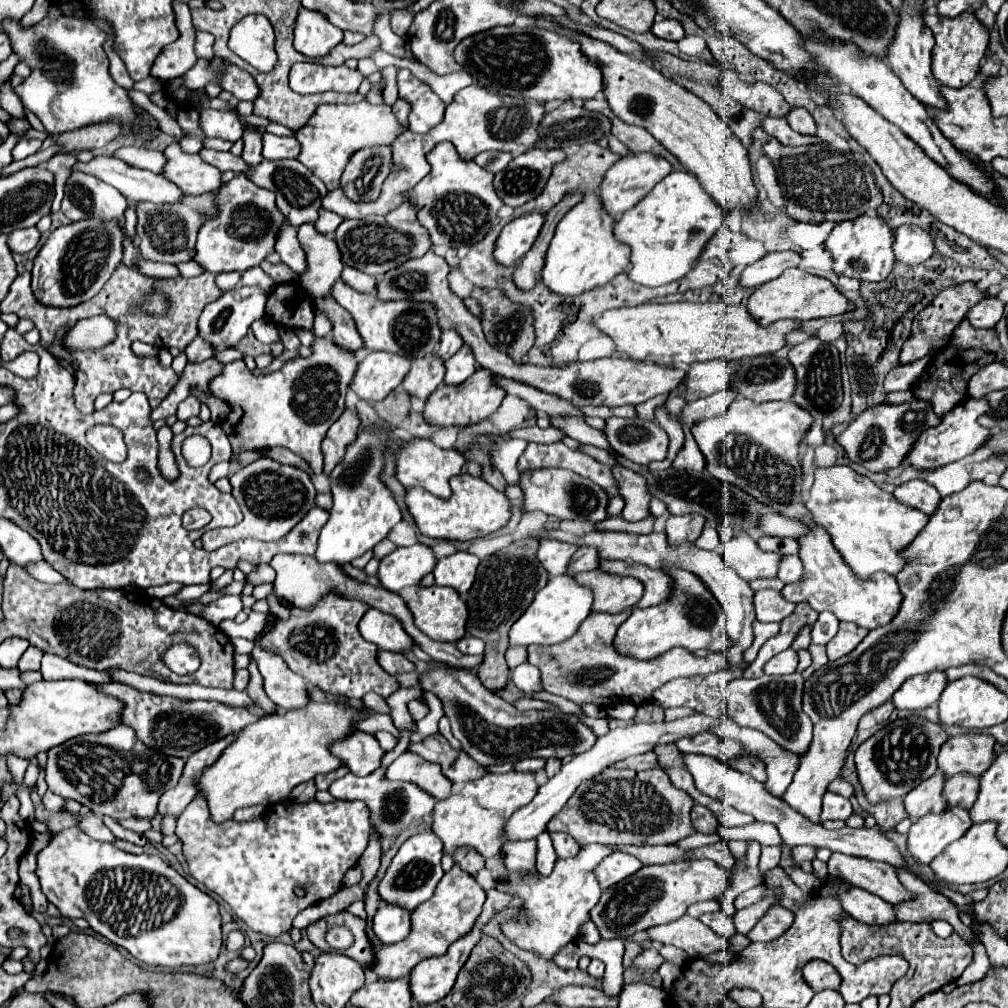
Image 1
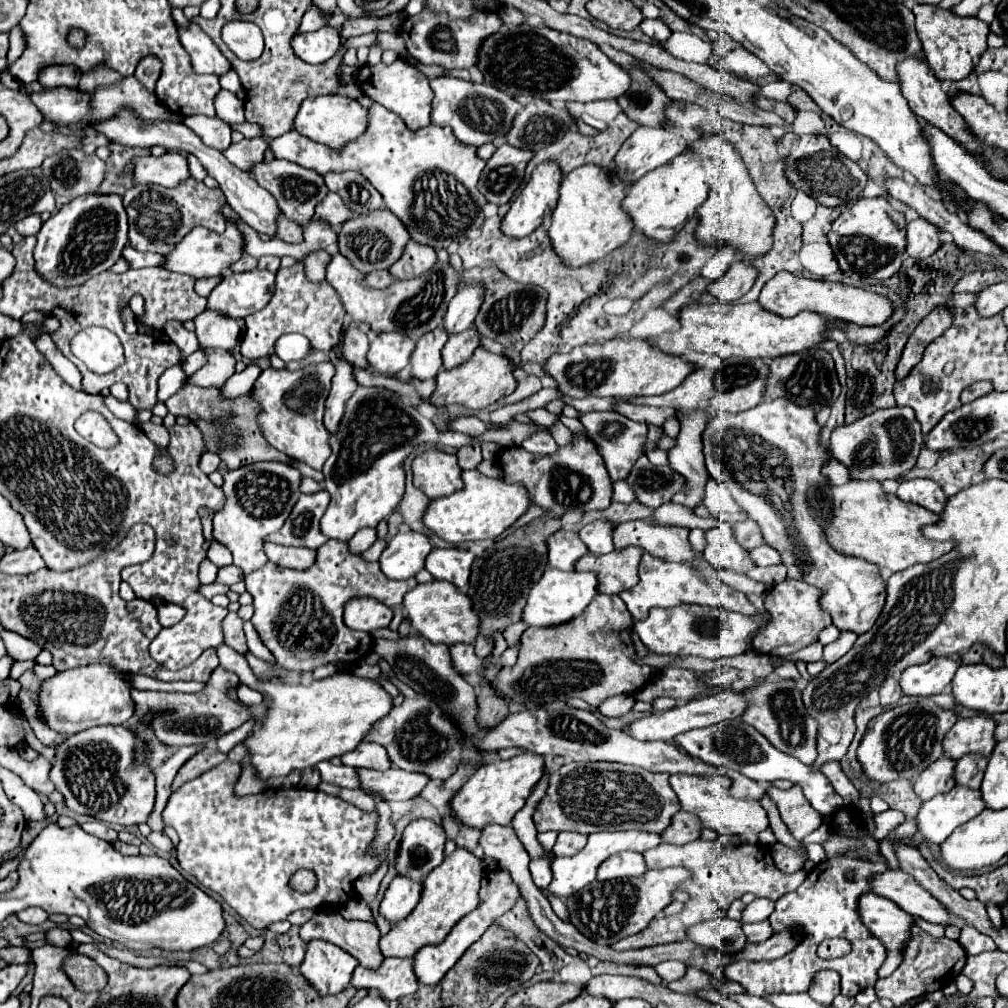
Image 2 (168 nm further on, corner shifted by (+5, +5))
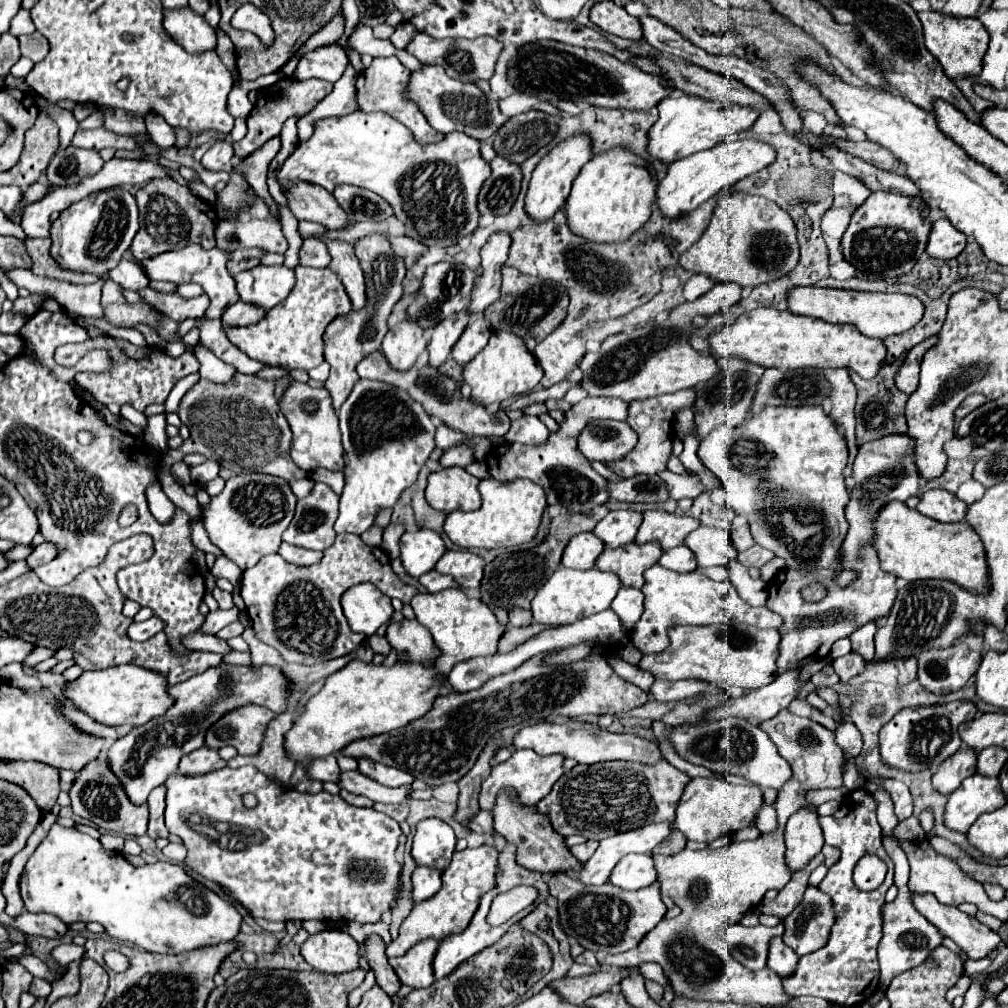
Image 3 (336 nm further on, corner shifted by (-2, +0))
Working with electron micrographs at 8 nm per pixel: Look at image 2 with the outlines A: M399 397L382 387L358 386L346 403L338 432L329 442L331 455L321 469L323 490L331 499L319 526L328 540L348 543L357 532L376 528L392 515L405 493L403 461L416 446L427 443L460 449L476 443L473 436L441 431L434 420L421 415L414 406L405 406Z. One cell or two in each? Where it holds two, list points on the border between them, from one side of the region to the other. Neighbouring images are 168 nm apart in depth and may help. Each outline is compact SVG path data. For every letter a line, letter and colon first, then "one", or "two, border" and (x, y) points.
A: one

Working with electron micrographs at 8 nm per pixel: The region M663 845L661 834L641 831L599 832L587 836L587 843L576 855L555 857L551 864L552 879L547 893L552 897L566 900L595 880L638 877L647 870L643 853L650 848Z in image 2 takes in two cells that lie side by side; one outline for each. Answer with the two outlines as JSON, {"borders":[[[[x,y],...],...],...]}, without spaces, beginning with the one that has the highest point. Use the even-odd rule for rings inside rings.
{"borders":[[[[621,831],[621,832],[599,832],[591,833],[587,836],[587,843],[576,855],[555,857],[551,864],[552,879],[547,888],[547,893],[552,897],[566,900],[570,895],[575,895],[583,887],[590,886],[597,880],[597,870],[599,865],[611,855],[620,854],[626,851],[635,851],[643,854],[650,848],[663,845],[661,834],[647,833],[641,831]]],[[[635,851],[614,854],[603,861],[597,870],[598,881],[610,881],[614,879],[638,877],[647,870],[644,856]]]]}

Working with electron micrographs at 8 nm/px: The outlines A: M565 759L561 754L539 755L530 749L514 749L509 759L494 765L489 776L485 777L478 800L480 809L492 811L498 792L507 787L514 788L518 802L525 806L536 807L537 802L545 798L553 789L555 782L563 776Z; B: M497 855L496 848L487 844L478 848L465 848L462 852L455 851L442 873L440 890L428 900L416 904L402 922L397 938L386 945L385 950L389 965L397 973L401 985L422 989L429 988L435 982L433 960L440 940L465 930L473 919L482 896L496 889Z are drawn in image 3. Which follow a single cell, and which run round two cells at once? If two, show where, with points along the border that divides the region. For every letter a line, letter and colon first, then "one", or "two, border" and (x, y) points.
A: one
B: two, border (439, 940), (434, 937), (426, 937), (415, 943), (405, 953), (389, 958)

